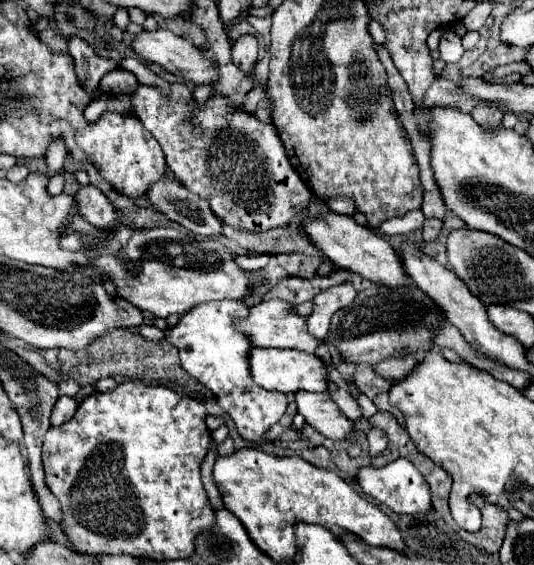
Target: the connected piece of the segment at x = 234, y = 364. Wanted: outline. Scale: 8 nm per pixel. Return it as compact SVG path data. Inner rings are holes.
M217 300L193 306L173 328L165 328L165 340L179 348L181 366L217 396L221 408L233 418L239 434L251 442L259 442L285 414L287 396L281 392L265 392L253 384L247 362L251 344L233 328L233 318L241 318L245 312L247 304L243 300Z

